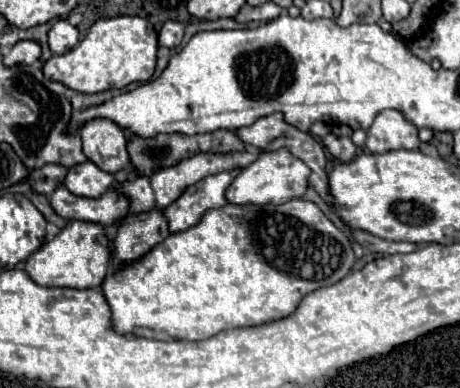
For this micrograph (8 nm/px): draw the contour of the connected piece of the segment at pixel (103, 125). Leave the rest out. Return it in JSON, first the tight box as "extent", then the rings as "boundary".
{"extent":[80,117,130,173],"boundary":[[[102,117],[90,119],[80,127],[80,137],[84,155],[100,169],[116,173],[130,163],[126,153],[126,137],[114,121]]]}

